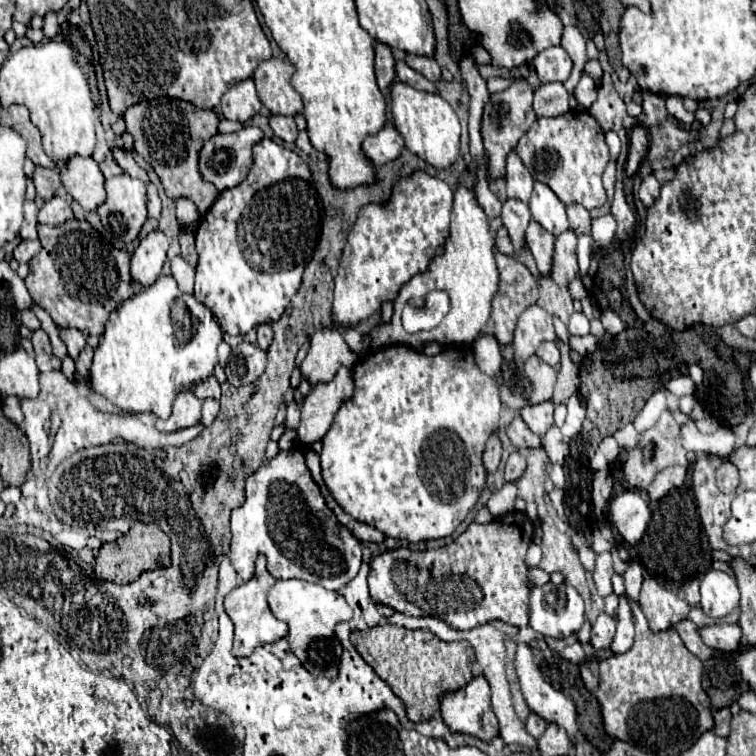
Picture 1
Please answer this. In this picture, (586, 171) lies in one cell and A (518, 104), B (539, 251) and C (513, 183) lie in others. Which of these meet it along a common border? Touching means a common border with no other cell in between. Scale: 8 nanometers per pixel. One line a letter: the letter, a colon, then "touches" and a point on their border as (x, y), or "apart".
A: touches (525, 132)
B: apart
C: touches (524, 165)

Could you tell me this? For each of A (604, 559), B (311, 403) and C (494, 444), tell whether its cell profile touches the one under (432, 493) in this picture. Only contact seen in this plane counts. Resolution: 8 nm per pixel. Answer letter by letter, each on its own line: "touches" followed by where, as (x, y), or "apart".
A: apart
B: touches (342, 403)
C: touches (484, 449)

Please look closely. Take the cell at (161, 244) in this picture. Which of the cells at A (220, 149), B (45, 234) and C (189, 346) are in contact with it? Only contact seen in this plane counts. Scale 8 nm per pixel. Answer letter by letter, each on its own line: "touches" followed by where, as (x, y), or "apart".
A: apart
B: touches (129, 269)
C: touches (153, 282)

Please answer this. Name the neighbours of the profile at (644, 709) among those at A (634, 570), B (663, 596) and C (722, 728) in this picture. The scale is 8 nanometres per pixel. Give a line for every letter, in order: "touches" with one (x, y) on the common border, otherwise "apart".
A: touches (632, 598)
B: touches (648, 623)
C: touches (713, 720)

